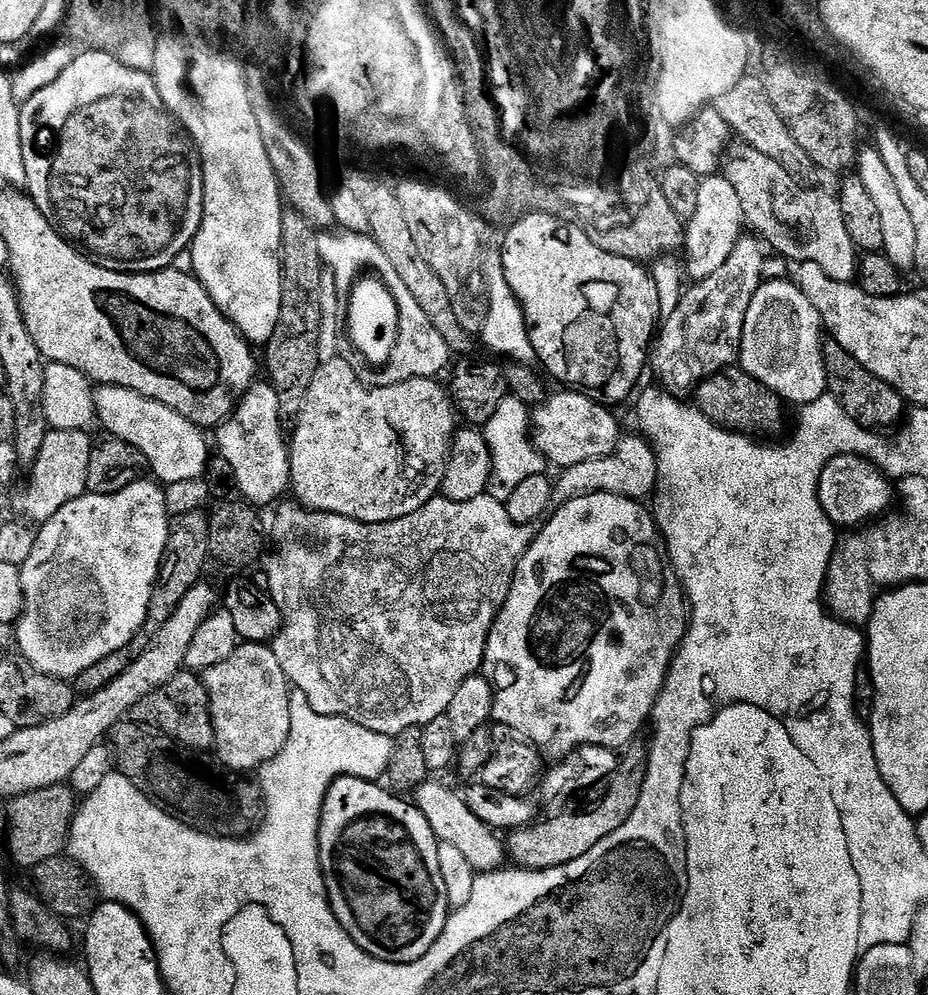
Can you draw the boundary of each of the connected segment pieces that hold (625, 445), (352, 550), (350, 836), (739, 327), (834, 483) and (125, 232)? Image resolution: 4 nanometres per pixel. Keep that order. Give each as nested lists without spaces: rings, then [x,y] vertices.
[[[625,435],[620,441],[620,447],[608,456],[594,458],[590,462],[578,462],[578,466],[563,469],[559,473],[560,481],[558,479],[555,481],[552,490],[553,505],[559,506],[565,504],[567,500],[599,492],[625,496],[638,501],[643,501],[644,496],[651,497],[656,490],[656,475],[658,474],[656,449],[643,435],[635,435]]]
[[[487,494],[470,498],[470,502],[437,498],[426,502],[422,510],[406,518],[381,524],[363,524],[338,514],[313,512],[295,503],[283,504],[279,505],[280,513],[276,516],[276,553],[268,564],[266,591],[281,611],[284,623],[270,646],[274,650],[274,658],[278,658],[278,663],[286,674],[289,685],[295,691],[306,694],[306,702],[318,714],[341,716],[350,722],[358,722],[358,726],[366,726],[366,730],[374,730],[378,734],[393,738],[401,736],[411,728],[424,728],[434,722],[434,718],[445,715],[458,686],[462,686],[466,678],[477,675],[484,667],[488,635],[496,615],[500,613],[510,594],[518,562],[532,544],[533,525],[514,522],[514,518],[510,518],[508,513],[507,503]]]
[[[339,776],[330,786],[320,815],[320,865],[328,901],[346,934],[374,958],[409,964],[422,958],[438,942],[450,909],[438,866],[438,841],[430,822],[415,803],[407,804],[403,795],[378,785],[371,780],[359,780],[357,776]]]
[[[741,238],[734,246],[734,254],[726,258],[726,263],[714,270],[710,278],[699,281],[693,292],[688,292],[676,304],[672,317],[665,319],[659,325],[658,335],[654,340],[654,347],[650,352],[650,368],[656,371],[659,387],[673,396],[683,397],[683,392],[695,393],[703,380],[708,380],[714,374],[733,367],[740,358],[740,343],[746,326],[746,310],[750,310],[750,302],[754,294],[760,289],[763,281],[763,264],[766,259],[765,249],[761,241],[756,238]]]
[[[860,454],[835,456],[820,471],[820,481],[816,493],[820,499],[822,510],[837,529],[859,529],[861,526],[883,517],[887,513],[884,511],[891,506],[892,500],[894,504],[893,481],[881,469],[880,473],[868,460],[871,459]]]
[[[81,51],[73,55],[70,66],[50,82],[43,90],[38,90],[34,98],[20,104],[20,129],[22,130],[22,162],[26,162],[26,192],[51,221],[56,232],[75,247],[83,250],[97,264],[103,264],[112,272],[163,272],[176,263],[178,254],[189,251],[190,245],[203,222],[203,182],[204,172],[200,168],[200,156],[191,136],[185,132],[179,120],[162,102],[156,89],[156,82],[147,72],[132,69],[121,62],[119,55],[109,52]]]

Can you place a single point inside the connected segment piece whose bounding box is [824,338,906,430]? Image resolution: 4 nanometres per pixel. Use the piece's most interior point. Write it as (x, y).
(870, 403)

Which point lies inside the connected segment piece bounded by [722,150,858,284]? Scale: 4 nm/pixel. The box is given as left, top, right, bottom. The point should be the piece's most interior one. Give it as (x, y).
(802, 224)

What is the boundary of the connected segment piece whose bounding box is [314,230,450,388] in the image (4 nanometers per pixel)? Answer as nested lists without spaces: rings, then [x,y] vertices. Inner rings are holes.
[[[326,230],[324,234],[317,236],[314,240],[314,246],[319,252],[321,263],[327,266],[335,276],[336,292],[341,296],[347,295],[352,284],[361,272],[367,267],[371,267],[374,262],[379,264],[382,270],[382,276],[388,276],[388,285],[392,287],[392,291],[396,292],[399,304],[402,306],[402,332],[398,334],[396,343],[394,344],[394,354],[390,358],[387,366],[377,368],[365,368],[359,371],[360,381],[368,388],[381,388],[382,386],[390,386],[398,382],[406,382],[414,378],[439,377],[440,371],[448,364],[450,353],[446,342],[442,338],[442,334],[438,334],[438,330],[434,330],[434,326],[430,322],[430,318],[426,318],[426,314],[422,314],[422,306],[418,306],[415,297],[411,296],[407,285],[403,284],[402,278],[399,277],[398,270],[391,264],[390,258],[386,252],[382,250],[377,241],[367,233],[360,232],[344,232],[342,234],[332,234]],[[360,244],[368,244],[368,248],[360,248]]]

